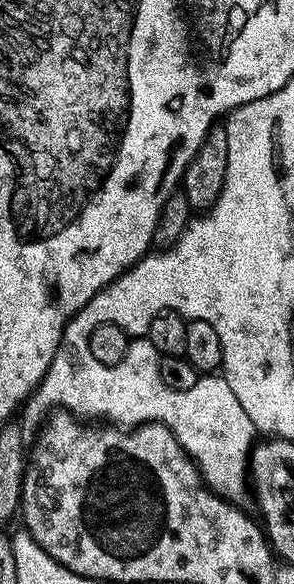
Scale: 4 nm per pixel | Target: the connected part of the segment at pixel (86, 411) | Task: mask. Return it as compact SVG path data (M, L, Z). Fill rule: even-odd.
M147 337L133 338L126 357L113 367L88 357L84 367L77 371L60 366L48 371L34 392L34 403L52 407L48 409L63 409L88 421L107 421L120 429L161 423L172 431L184 454L196 464L209 491L229 503L244 505L250 499L250 460L258 439L256 426L246 417L246 409L242 409L238 397L234 397L234 389L219 374L201 374L194 389L166 389L162 385L161 358L160 351L154 349Z

